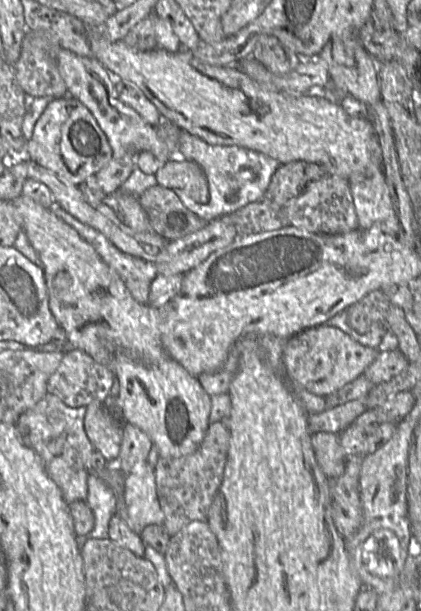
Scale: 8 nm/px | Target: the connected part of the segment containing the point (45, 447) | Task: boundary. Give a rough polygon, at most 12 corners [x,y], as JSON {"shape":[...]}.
{"shape":[[47,393],[19,416],[67,504],[87,497],[96,449],[85,407]]}

